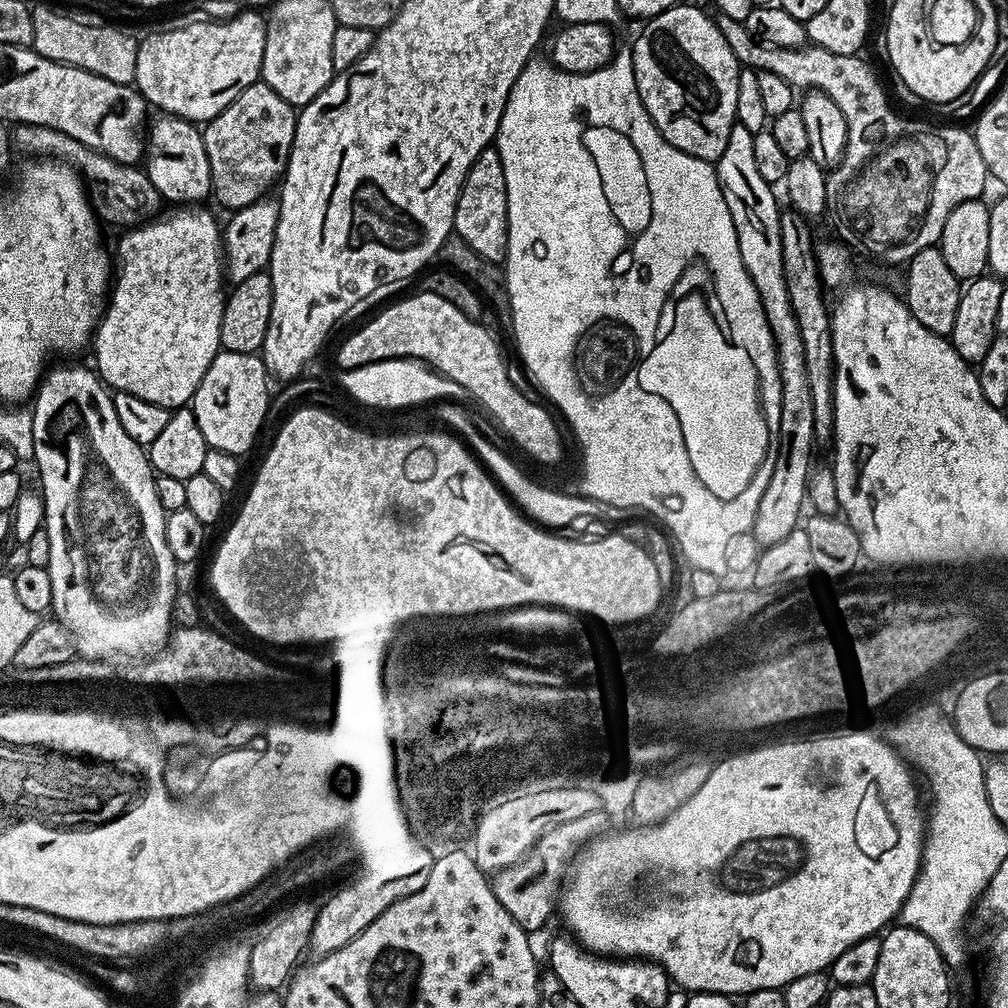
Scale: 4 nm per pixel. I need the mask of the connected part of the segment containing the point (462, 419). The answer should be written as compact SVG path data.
M442 402L435 408L440 421L444 422L449 429L452 429L459 437L462 437L475 454L476 458L484 465L489 475L496 481L508 498L533 523L548 530L562 530L564 526L574 523L580 518L594 516L600 511L596 501L589 499L583 494L566 494L552 488L548 488L534 479L530 478L516 463L512 462L494 443L490 442L484 435L480 434L477 425L468 426L473 420L471 415L462 416L464 408L456 402Z

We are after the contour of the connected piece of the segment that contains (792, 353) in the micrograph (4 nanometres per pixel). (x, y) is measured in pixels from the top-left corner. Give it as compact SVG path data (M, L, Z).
M736 124L730 130L730 138L726 142L726 150L722 150L722 158L714 161L716 177L720 183L722 198L726 198L726 206L730 210L730 218L734 222L734 230L738 238L738 250L742 254L742 266L746 266L746 274L754 282L758 290L764 317L766 318L772 337L776 343L776 361L780 366L780 417L778 418L778 450L774 462L774 474L770 474L770 482L766 482L766 491L762 494L762 502L758 504L758 514L752 523L751 535L756 536L760 546L774 542L782 542L786 534L790 534L801 523L800 507L806 504L808 494L808 478L814 467L812 448L817 447L814 434L814 397L810 394L810 381L806 378L806 350L802 348L802 333L798 328L798 318L794 318L794 310L790 304L790 290L786 286L786 274L782 266L782 226L780 225L781 205L776 205L773 185L762 178L754 159L754 134L746 130L746 126Z

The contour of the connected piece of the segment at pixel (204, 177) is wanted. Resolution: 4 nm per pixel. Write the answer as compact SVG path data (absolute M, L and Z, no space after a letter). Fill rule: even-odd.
M167 114L157 115L157 120L146 128L146 171L150 182L154 182L154 190L165 201L173 200L176 206L185 202L204 202L212 196L212 179L210 178L210 158L206 158L203 131L193 121L183 120L177 116Z

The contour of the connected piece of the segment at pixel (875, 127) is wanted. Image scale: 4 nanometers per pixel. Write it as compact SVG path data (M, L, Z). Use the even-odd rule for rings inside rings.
M729 16L715 17L718 30L730 42L734 58L745 68L755 68L757 72L778 74L793 90L815 90L825 92L842 110L846 118L846 150L840 163L827 173L826 182L826 216L832 219L841 241L849 249L861 248L869 252L876 260L885 260L888 264L907 265L918 254L918 250L935 248L939 245L942 226L950 218L954 206L962 206L967 200L981 199L984 187L990 184L988 167L978 150L976 137L964 128L939 128L936 124L923 124L920 120L907 120L899 116L888 105L888 96L880 85L872 68L859 55L830 54L815 46L783 48L761 44L754 34L750 34L747 23Z

